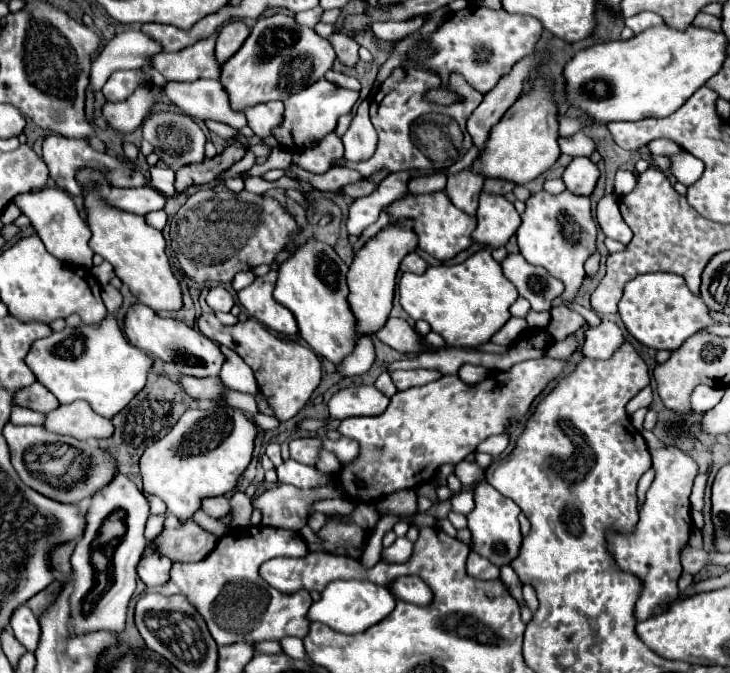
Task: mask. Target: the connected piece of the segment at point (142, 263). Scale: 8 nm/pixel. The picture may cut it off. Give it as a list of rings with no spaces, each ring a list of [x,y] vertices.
[[[79,171],[77,179],[83,185],[99,183],[85,195],[85,207],[87,207],[87,221],[89,229],[93,233],[91,237],[91,249],[101,255],[105,261],[109,261],[115,269],[115,275],[131,289],[131,293],[137,297],[139,303],[151,307],[153,311],[181,311],[183,309],[183,293],[181,285],[169,265],[167,253],[165,253],[165,239],[159,229],[153,229],[145,223],[141,215],[125,213],[113,207],[107,207],[101,199],[99,193],[109,189],[109,185],[103,181],[103,175],[95,171]]]

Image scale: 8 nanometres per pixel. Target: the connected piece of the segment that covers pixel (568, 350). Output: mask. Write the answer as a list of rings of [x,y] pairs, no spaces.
[[[567,337],[561,343],[555,343],[553,347],[549,347],[545,355],[553,359],[567,359],[575,349],[577,349],[577,341],[573,337]]]

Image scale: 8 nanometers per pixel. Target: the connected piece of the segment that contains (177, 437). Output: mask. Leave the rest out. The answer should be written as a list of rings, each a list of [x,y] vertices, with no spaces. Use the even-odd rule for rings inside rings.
[[[225,405],[207,411],[191,409],[181,415],[165,437],[151,443],[141,455],[143,489],[163,499],[169,513],[189,519],[199,509],[203,497],[225,495],[237,485],[237,479],[253,459],[255,439],[257,425],[239,409]]]

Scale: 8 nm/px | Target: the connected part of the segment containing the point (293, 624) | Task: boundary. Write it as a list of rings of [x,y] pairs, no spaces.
[[[237,527],[237,529],[231,529],[227,535],[223,535],[217,541],[215,551],[211,551],[211,555],[207,555],[205,559],[201,559],[197,563],[173,561],[171,571],[169,571],[169,581],[159,587],[145,587],[143,593],[185,595],[187,601],[191,605],[195,605],[195,609],[203,615],[207,629],[217,645],[277,641],[285,635],[303,637],[309,627],[309,621],[303,619],[303,615],[307,613],[307,607],[311,605],[309,593],[305,589],[299,589],[295,593],[281,593],[281,591],[273,589],[269,583],[265,583],[259,575],[259,567],[273,557],[303,557],[303,555],[307,555],[307,547],[303,551],[303,545],[305,543],[297,531],[287,531],[287,529],[277,529],[277,527]]]

